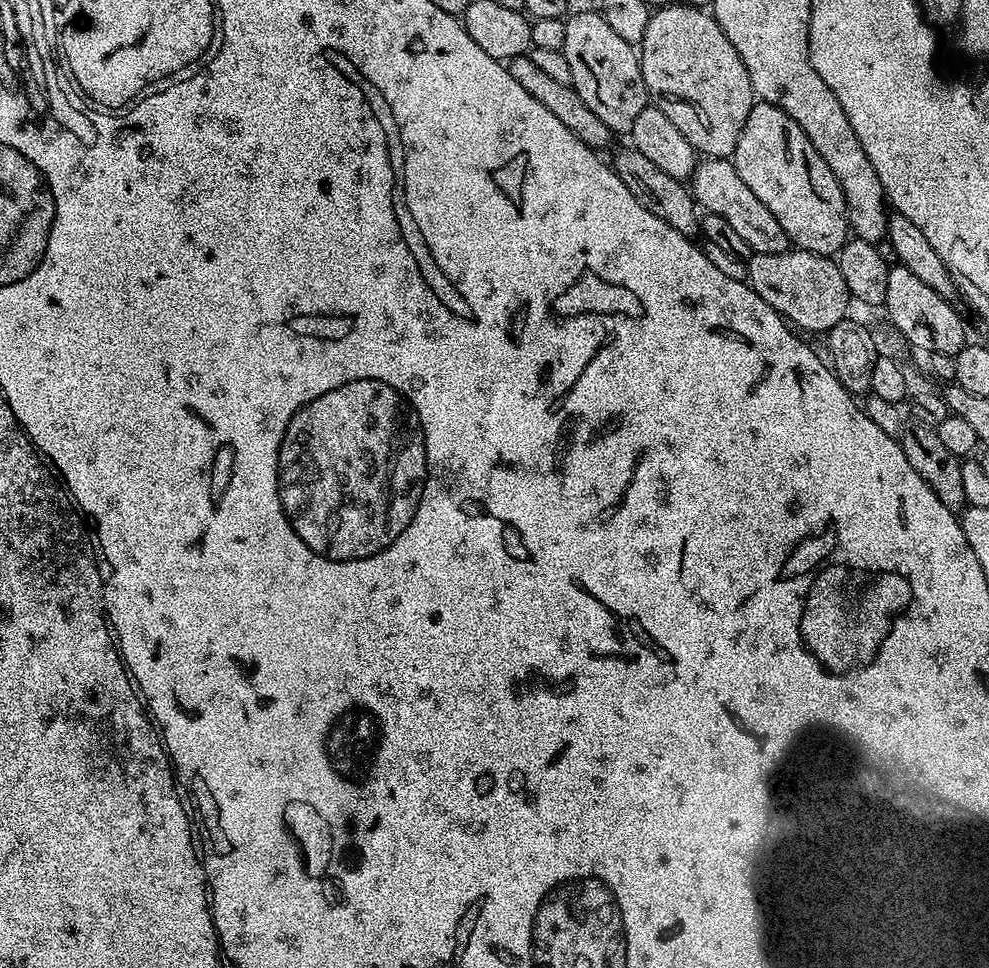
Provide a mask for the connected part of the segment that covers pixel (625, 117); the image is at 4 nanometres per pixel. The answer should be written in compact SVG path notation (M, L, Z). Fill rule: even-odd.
M599 11L575 12L564 20L566 42L563 54L566 62L570 62L572 89L594 114L598 114L598 118L602 118L602 122L606 122L611 132L631 133L638 114L650 104L637 49L625 42Z

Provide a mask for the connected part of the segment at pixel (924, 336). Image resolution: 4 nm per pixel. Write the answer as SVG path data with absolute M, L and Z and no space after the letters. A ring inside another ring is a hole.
M899 266L889 267L884 303L884 307L887 308L887 319L914 347L921 348L921 353L937 352L957 356L964 349L966 343L964 320L952 309L952 303L951 299L939 296L934 290L930 290L930 286L926 286L926 282L921 282L915 274L910 274L910 270Z

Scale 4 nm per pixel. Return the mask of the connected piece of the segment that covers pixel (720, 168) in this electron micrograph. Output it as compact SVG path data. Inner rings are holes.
M704 158L696 165L690 177L690 191L699 207L705 213L726 218L736 233L740 235L753 253L778 254L789 251L790 241L786 230L778 226L778 218L762 206L761 200L750 191L750 186L738 178L738 170L728 158ZM705 208L705 209L704 209Z

